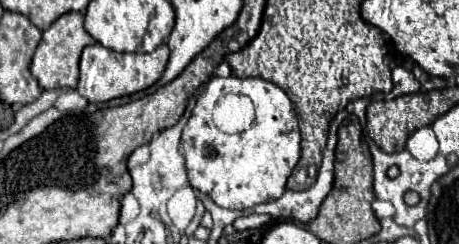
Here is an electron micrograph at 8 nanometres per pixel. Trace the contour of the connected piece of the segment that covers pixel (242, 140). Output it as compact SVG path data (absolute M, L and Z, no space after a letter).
M213 76L183 128L181 148L193 188L211 196L221 208L245 210L261 202L277 200L285 192L287 178L299 160L299 120L289 96L273 82L263 78Z

